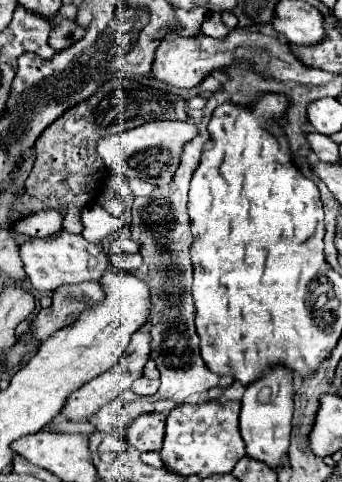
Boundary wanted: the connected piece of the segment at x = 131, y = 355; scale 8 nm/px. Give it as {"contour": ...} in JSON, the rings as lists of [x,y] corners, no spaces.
{"contour":[[[137,331],[137,333],[131,337],[131,343],[129,343],[127,351],[125,351],[123,357],[117,361],[117,365],[111,367],[109,371],[103,371],[101,375],[93,377],[91,381],[87,381],[85,385],[81,385],[77,391],[73,391],[73,393],[67,397],[61,413],[63,413],[69,421],[79,421],[79,419],[87,421],[87,419],[91,419],[103,405],[107,405],[107,403],[111,403],[113,399],[117,399],[125,387],[129,389],[131,383],[141,377],[143,365],[147,363],[147,359],[149,359],[149,335],[147,335],[145,331]]]}

